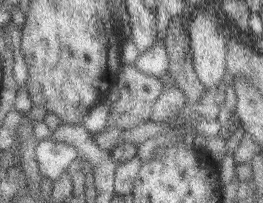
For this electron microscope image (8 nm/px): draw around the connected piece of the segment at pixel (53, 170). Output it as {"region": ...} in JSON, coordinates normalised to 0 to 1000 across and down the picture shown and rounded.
{"region":[[[190,680],[141,695],[129,764],[152,877],[175,877],[194,901],[251,847],[270,798],[297,788],[281,729]]]}

